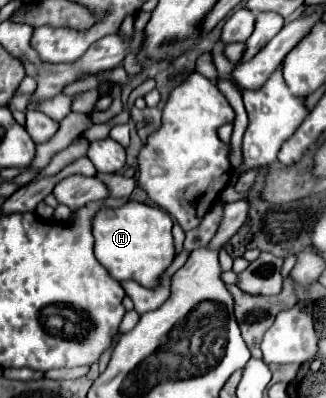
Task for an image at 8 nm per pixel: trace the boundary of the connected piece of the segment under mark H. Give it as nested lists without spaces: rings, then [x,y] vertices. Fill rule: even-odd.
[[[130,200],[120,208],[104,206],[92,218],[94,254],[114,280],[136,280],[146,288],[154,288],[174,258],[174,240],[170,230],[172,218],[158,206],[148,206],[136,200]]]

